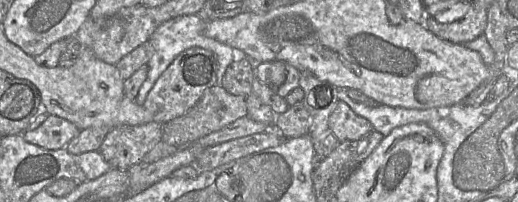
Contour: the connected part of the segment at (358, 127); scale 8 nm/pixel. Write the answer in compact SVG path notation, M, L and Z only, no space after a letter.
M339 101L330 115L329 130L338 141L358 140L373 130L366 118L357 115L344 101Z

